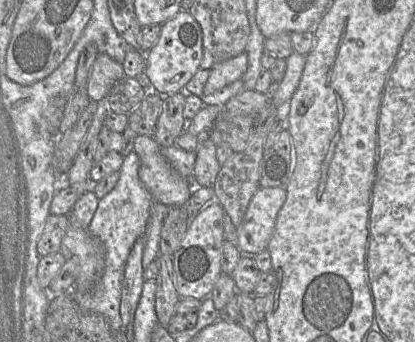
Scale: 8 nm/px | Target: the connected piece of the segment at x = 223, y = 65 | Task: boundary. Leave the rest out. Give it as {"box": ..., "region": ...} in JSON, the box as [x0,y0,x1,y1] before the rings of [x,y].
{"box":[204,52,248,94],"region":[[[245,52],[215,65],[210,69],[204,93],[213,94],[237,80],[243,80],[247,67],[248,56]]]}

